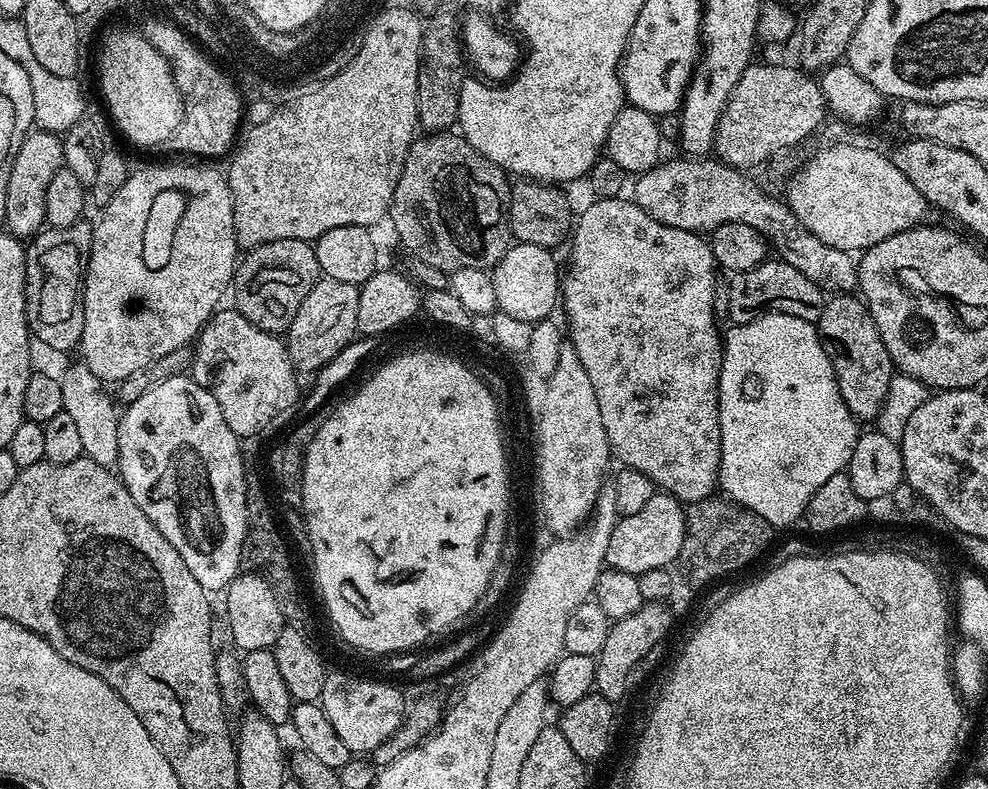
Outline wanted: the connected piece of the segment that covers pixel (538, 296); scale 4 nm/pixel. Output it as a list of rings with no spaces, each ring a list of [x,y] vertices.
[[[517,241],[491,271],[496,308],[510,318],[536,323],[547,319],[560,300],[560,273],[549,248]]]

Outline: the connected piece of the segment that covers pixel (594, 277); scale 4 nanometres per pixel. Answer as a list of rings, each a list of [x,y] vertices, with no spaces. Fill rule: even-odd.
[[[599,198],[591,201],[593,204],[585,210],[584,213],[577,215],[574,220],[574,227],[570,233],[570,245],[572,244],[572,269],[562,280],[562,308],[568,311],[568,328],[566,324],[566,332],[570,337],[574,350],[578,352],[578,359],[582,362],[583,369],[586,370],[587,377],[590,378],[591,385],[594,388],[595,397],[597,399],[598,409],[602,413],[602,426],[608,435],[608,447],[611,455],[616,456],[619,462],[625,468],[633,468],[642,474],[646,474],[646,478],[650,478],[653,485],[659,491],[666,492],[668,495],[679,500],[681,504],[687,506],[698,502],[700,499],[711,497],[717,491],[720,483],[720,459],[722,458],[722,434],[720,433],[720,367],[722,366],[722,358],[724,357],[724,341],[722,332],[716,329],[716,272],[718,273],[718,265],[715,258],[712,257],[711,243],[701,233],[691,232],[690,230],[678,230],[674,226],[666,226],[662,222],[658,222],[654,218],[650,218],[650,214],[646,214],[646,210],[642,210],[631,199],[617,198],[615,200],[602,200]]]

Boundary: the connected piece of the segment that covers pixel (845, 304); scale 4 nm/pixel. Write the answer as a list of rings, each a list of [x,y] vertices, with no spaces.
[[[836,294],[825,303],[818,327],[820,341],[824,343],[826,354],[834,366],[842,402],[846,402],[850,414],[857,421],[875,421],[890,390],[894,365],[878,334],[878,326],[874,326],[870,310],[859,295]]]

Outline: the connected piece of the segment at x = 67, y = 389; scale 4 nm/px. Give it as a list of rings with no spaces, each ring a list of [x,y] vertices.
[[[82,362],[70,365],[60,374],[59,381],[64,412],[77,425],[84,455],[99,465],[115,467],[118,456],[119,411],[113,397],[105,390],[105,383]]]

